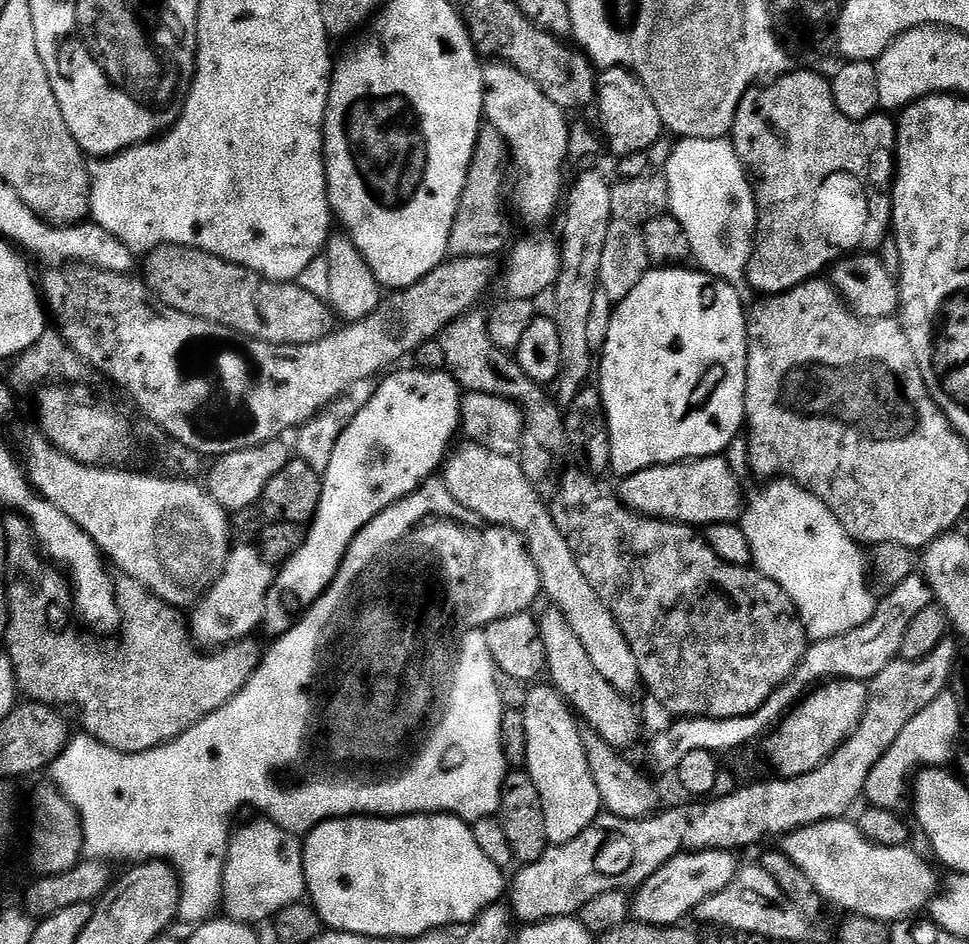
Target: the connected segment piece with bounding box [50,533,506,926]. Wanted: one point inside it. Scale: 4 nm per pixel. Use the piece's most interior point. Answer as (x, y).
(407, 703)

